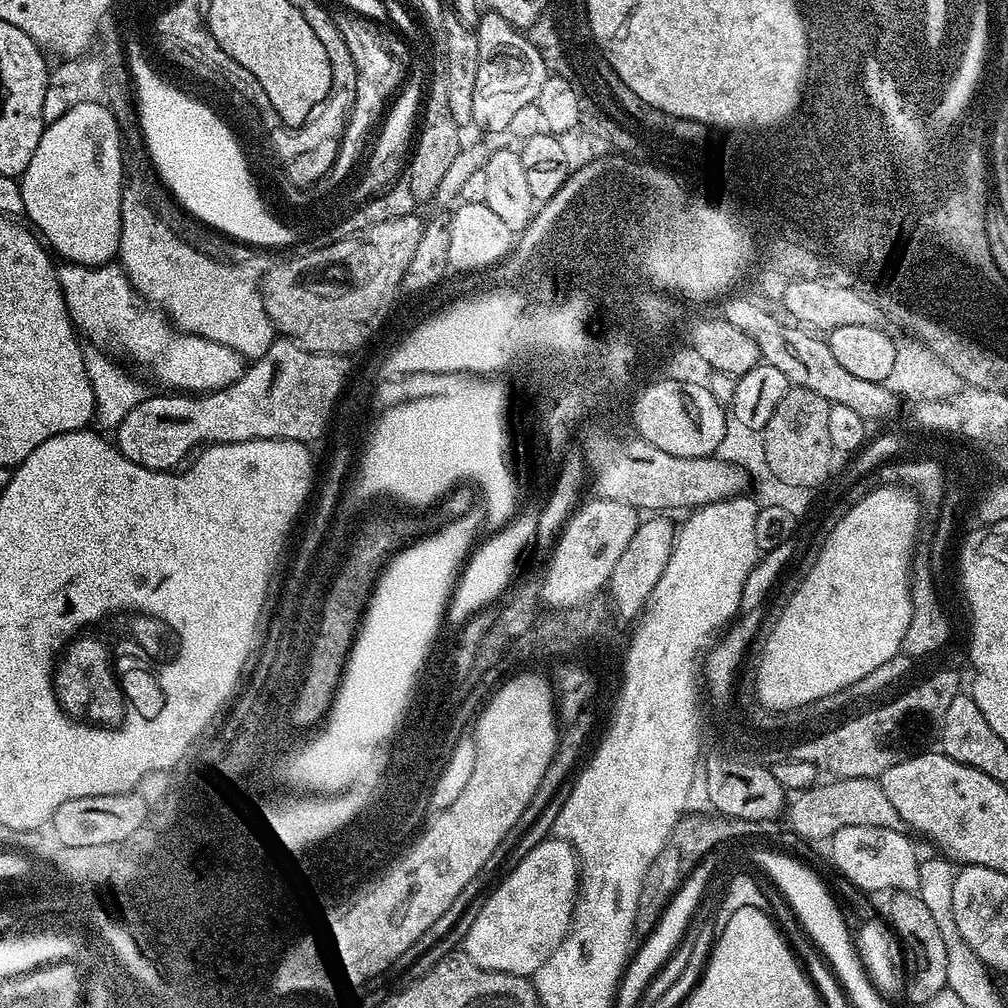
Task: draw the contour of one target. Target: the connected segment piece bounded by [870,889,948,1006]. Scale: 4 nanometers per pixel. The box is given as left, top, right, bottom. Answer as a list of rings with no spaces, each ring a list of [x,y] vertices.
[[[880,889],[871,893],[870,900],[876,907],[875,915],[890,927],[903,951],[903,963],[906,965],[906,971],[903,973],[903,995],[908,995],[910,1003],[923,1006],[934,994],[945,991],[948,987],[946,942],[942,939],[942,930],[938,930],[926,902],[922,902],[916,892]]]

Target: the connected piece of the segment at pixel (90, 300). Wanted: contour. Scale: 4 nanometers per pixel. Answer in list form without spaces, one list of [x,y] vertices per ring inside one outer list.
[[[68,262],[63,266],[65,268],[61,267],[56,277],[64,295],[68,316],[72,319],[77,333],[85,337],[88,335],[96,343],[97,349],[107,350],[109,353],[121,352],[122,355],[129,356],[134,363],[149,368],[153,378],[168,387],[165,389],[187,390],[192,394],[211,394],[225,388],[227,384],[233,384],[246,371],[245,357],[237,354],[233,348],[227,348],[218,342],[210,342],[201,336],[191,336],[189,332],[181,332],[173,327],[167,316],[145,306],[119,263],[111,262],[88,267]]]

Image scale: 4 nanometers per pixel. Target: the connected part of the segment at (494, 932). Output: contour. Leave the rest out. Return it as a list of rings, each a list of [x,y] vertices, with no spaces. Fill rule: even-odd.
[[[546,839],[505,876],[473,918],[462,948],[534,948],[542,944],[554,948],[569,927],[568,912],[570,916],[578,890],[578,862],[571,845]]]

